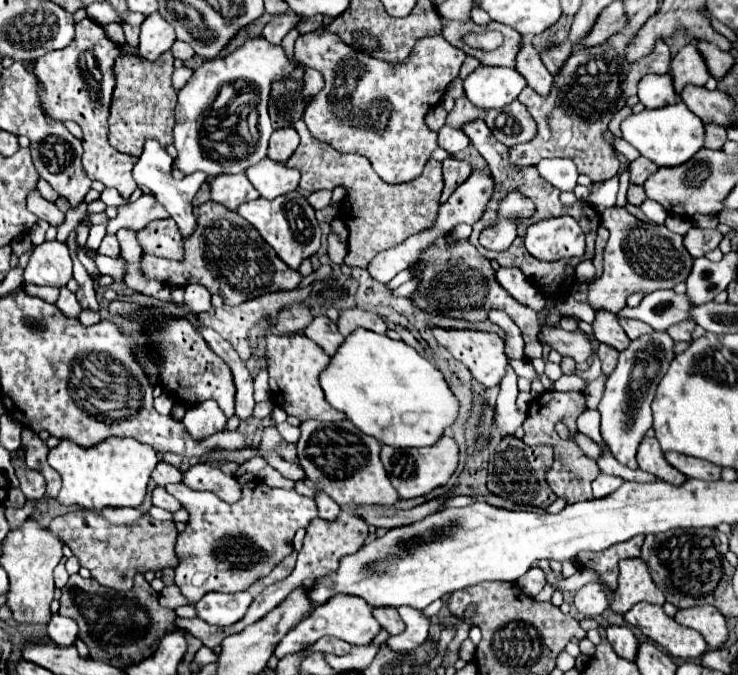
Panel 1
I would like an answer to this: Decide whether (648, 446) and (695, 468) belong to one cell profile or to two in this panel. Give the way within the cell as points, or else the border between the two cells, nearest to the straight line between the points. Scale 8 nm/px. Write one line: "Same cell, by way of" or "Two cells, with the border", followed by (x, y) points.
Two cells, with the border (664, 453), (665, 460), (671, 466), (673, 466), (673, 468), (679, 470), (681, 474), (684, 474), (688, 479)

